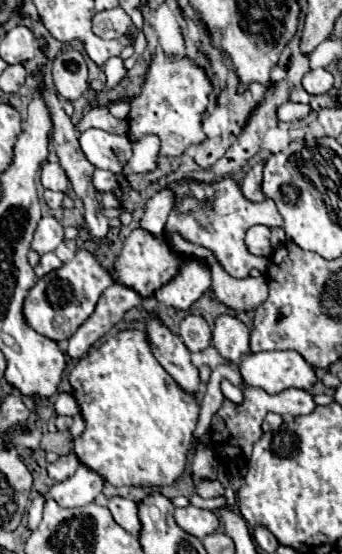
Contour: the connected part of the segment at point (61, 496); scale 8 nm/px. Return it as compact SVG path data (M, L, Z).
M81 464L71 478L51 486L51 496L63 508L77 508L93 502L101 490L103 478Z

